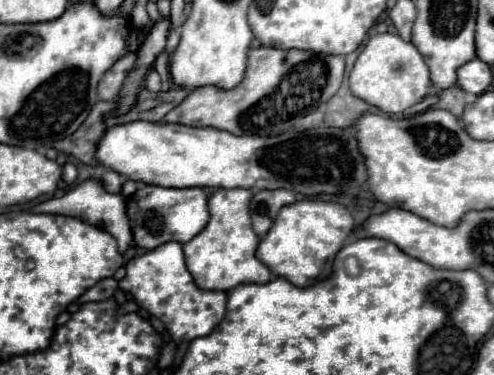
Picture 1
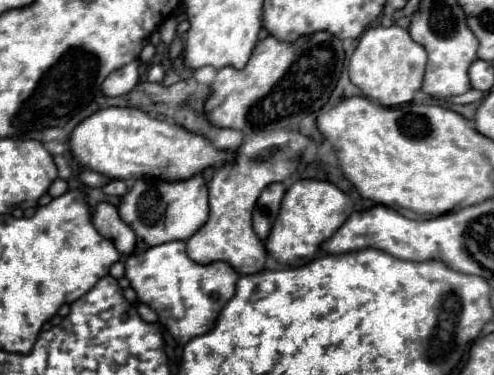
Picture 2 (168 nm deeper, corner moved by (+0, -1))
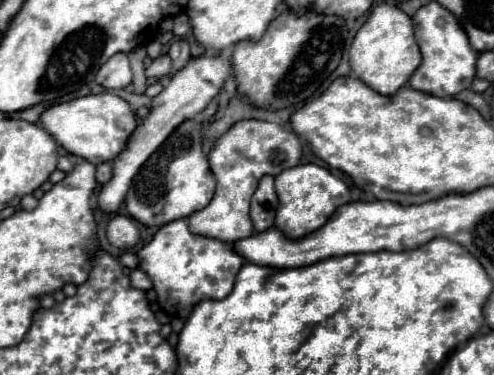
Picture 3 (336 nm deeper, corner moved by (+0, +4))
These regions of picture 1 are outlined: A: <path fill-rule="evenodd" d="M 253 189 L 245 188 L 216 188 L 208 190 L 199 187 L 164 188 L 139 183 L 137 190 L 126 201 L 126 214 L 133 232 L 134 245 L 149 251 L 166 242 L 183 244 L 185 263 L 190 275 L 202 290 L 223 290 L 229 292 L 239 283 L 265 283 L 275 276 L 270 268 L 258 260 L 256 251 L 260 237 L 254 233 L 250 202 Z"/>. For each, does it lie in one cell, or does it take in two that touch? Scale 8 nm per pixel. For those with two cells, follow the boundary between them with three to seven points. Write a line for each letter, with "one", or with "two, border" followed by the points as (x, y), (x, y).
A: two, border (209, 194), (207, 200), (208, 218), (205, 226), (183, 244)

